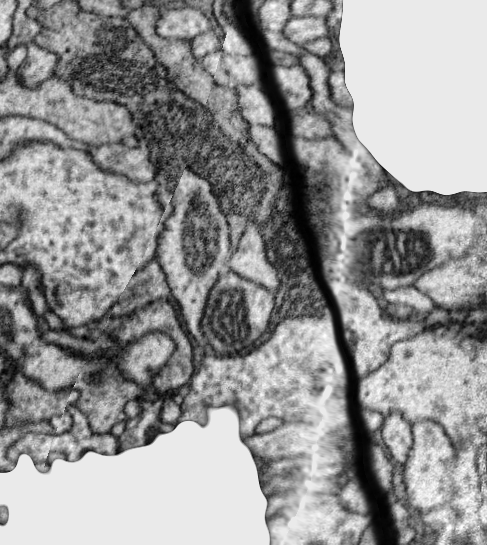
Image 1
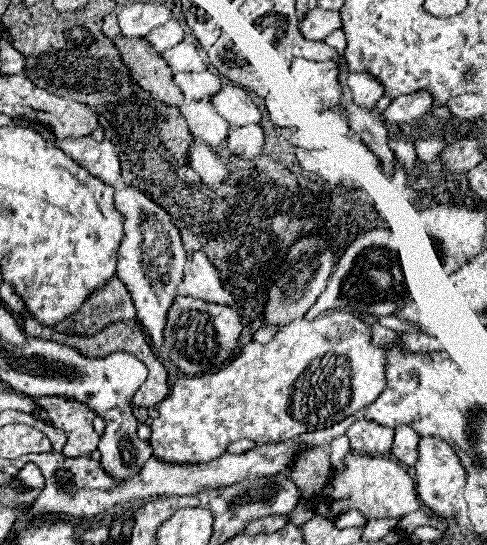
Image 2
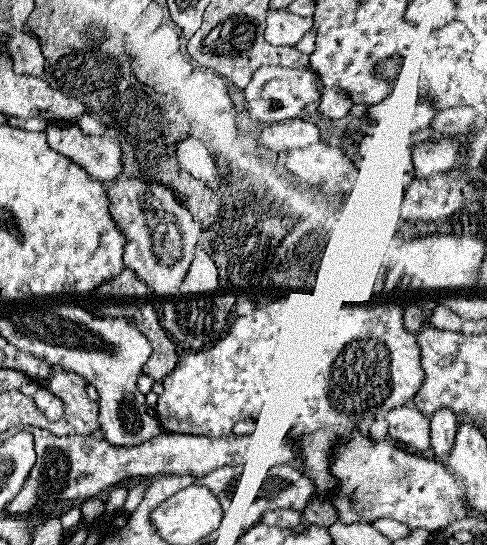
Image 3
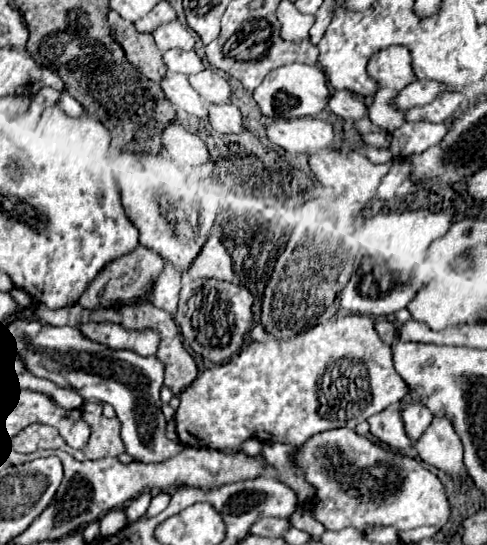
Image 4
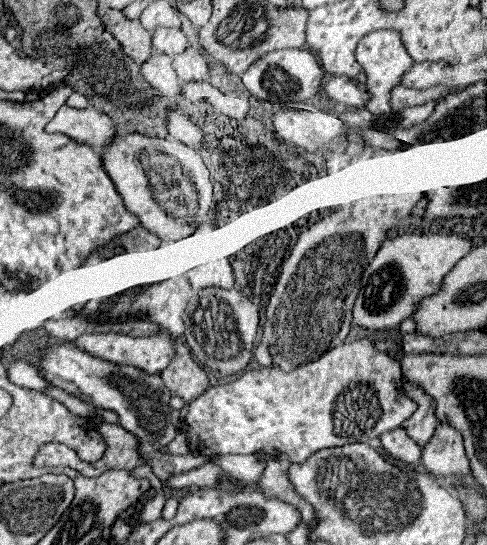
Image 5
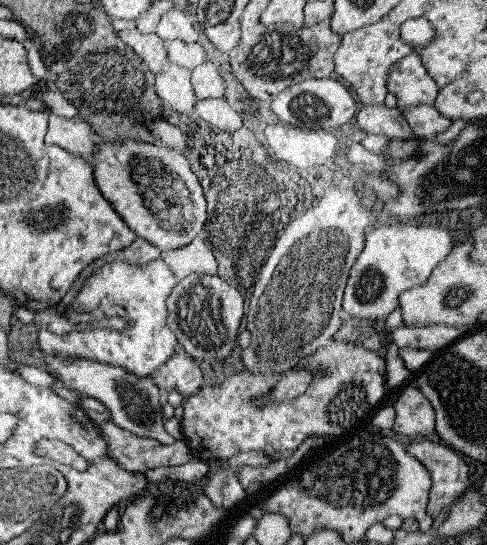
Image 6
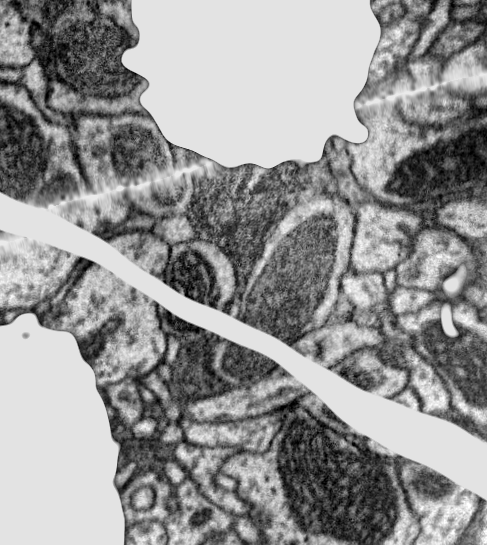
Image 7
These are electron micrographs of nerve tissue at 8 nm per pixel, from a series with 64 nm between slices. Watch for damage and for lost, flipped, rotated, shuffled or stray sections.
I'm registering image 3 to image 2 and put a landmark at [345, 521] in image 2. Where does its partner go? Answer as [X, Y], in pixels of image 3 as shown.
[377, 519]

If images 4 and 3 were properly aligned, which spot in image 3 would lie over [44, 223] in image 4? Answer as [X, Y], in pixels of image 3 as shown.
[26, 233]

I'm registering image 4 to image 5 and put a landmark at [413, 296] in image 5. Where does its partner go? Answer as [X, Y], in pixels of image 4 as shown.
[404, 281]

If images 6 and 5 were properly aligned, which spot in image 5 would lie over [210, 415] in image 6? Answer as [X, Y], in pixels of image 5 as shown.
[215, 415]

